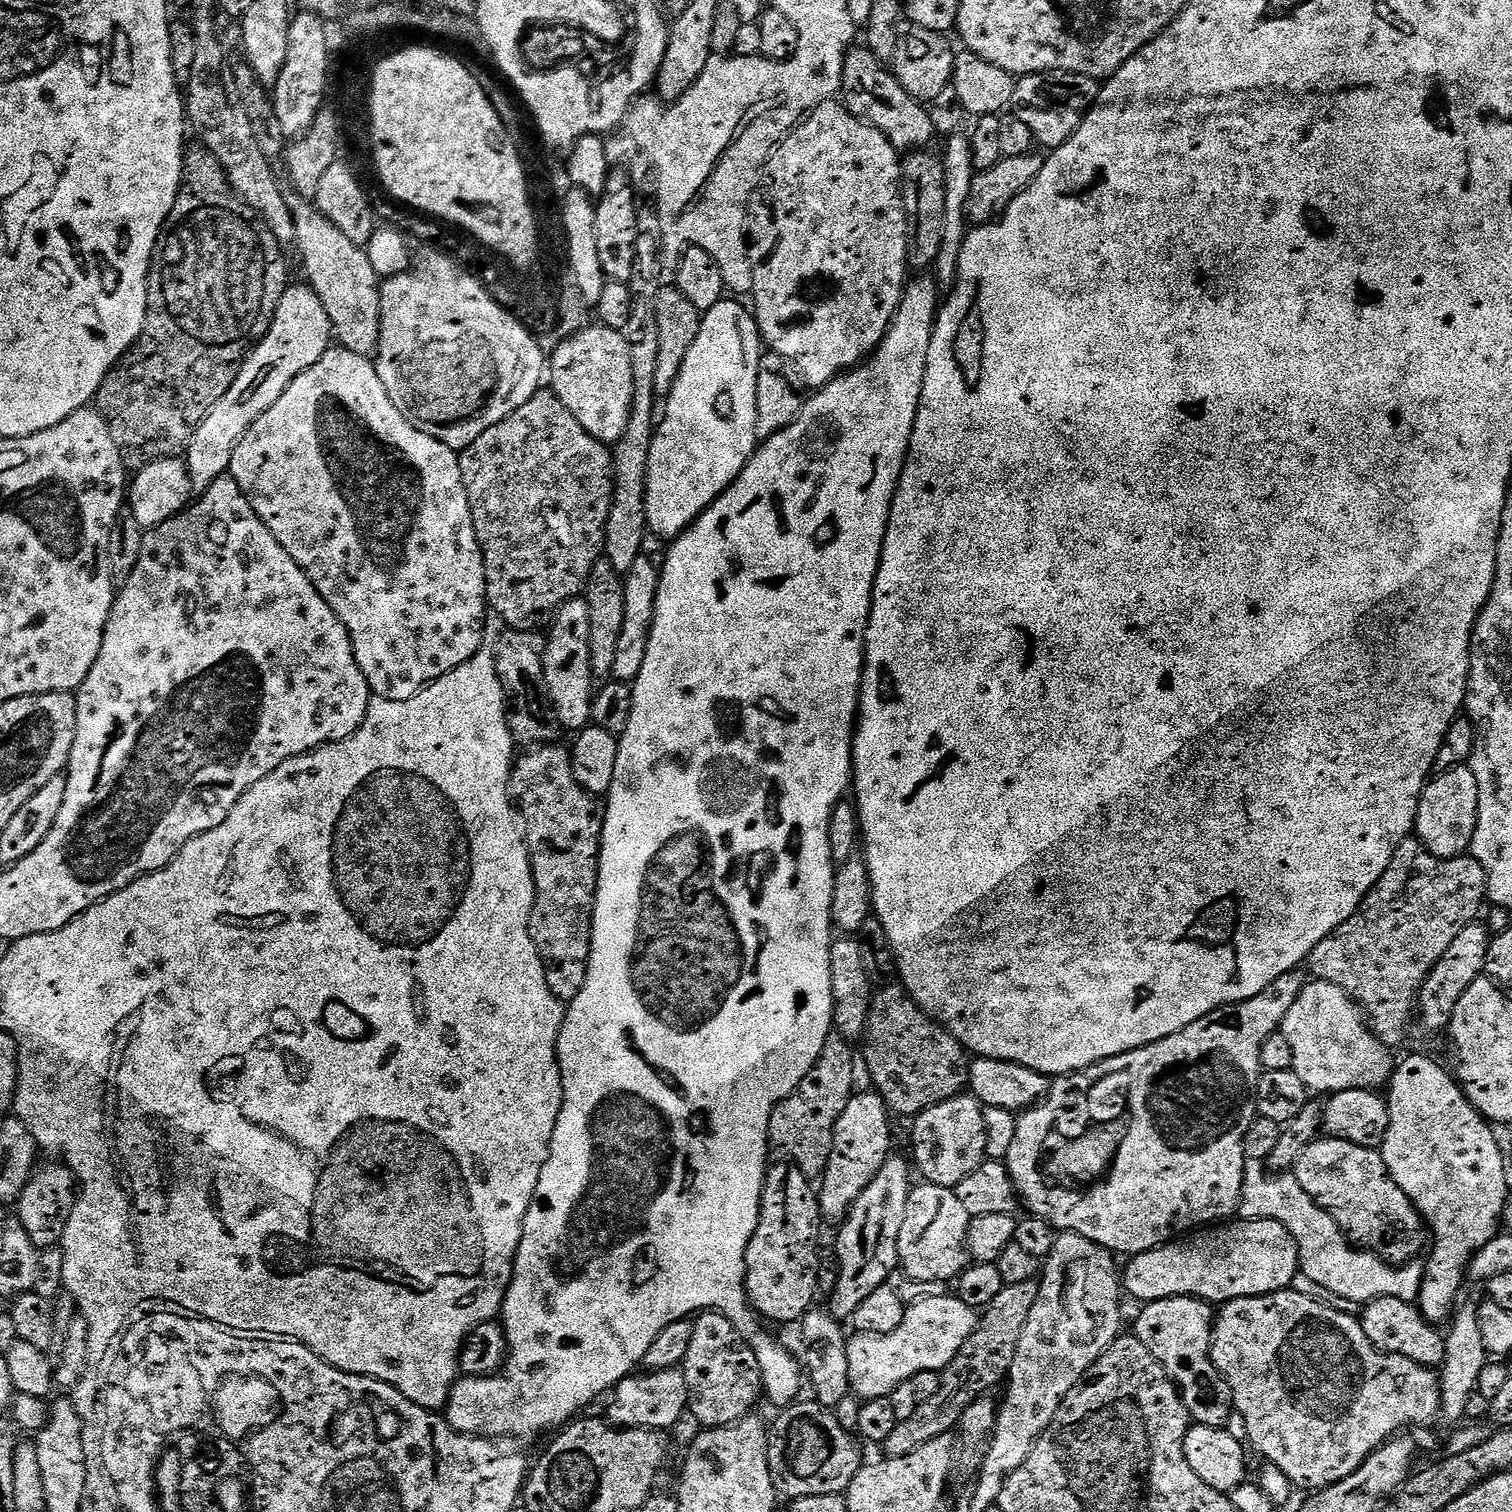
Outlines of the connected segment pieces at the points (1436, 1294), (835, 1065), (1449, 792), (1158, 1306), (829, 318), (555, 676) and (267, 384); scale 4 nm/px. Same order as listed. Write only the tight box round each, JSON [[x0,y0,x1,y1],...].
[[1382,1056,1510,1322],[768,1032,858,1178],[1415,767,1478,860],[1134,1296,1234,1427],[750,103,910,390],[544,598,594,734],[186,283,333,493]]

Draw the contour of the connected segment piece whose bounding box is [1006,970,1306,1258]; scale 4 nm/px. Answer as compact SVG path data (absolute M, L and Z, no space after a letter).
M1297 970L1282 974L1282 978L1270 982L1270 986L1262 990L1262 994L1254 994L1254 998L1237 1004L1223 1004L1210 1014L1198 1018L1198 1022L1190 1022L1186 1030L1170 1034L1170 1038L1162 1038L1150 1046L1142 1046L1138 1050L1106 1058L1102 1062L1092 1064L1085 1071L1069 1072L1066 1076L1055 1077L1043 1101L1032 1108L1024 1109L1016 1116L1014 1143L1010 1146L1006 1163L1019 1203L1023 1207L1025 1204L1031 1215L1050 1222L1053 1228L1060 1232L1076 1232L1113 1254L1119 1254L1121 1257L1124 1255L1124 1258L1137 1256L1146 1250L1154 1250L1193 1230L1200 1230L1235 1217L1244 1199L1244 1139L1250 1126L1258 1119L1256 1091L1264 1072L1264 1043L1266 1038L1270 1038L1270 1034L1281 1031L1286 1014L1290 1014L1290 1006L1298 1002L1298 996L1302 994L1306 983L1306 977L1302 973L1303 971Z

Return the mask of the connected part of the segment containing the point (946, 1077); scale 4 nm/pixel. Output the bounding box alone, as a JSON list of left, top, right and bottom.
[862,982,969,1118]

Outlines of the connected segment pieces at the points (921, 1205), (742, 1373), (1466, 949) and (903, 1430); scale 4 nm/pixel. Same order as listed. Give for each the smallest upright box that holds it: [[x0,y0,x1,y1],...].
[[898,1182,972,1281],[682,1310,762,1429],[1418,922,1493,1032],[882,1279,1039,1457]]

